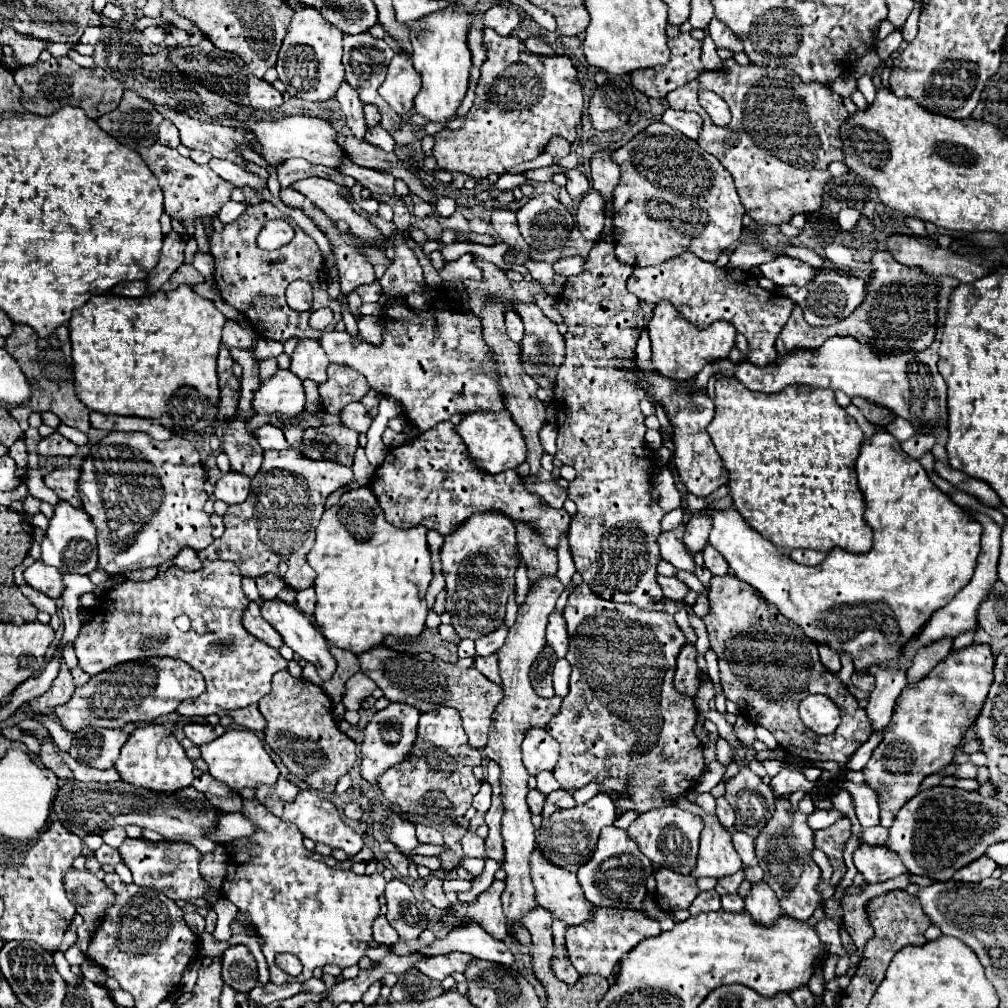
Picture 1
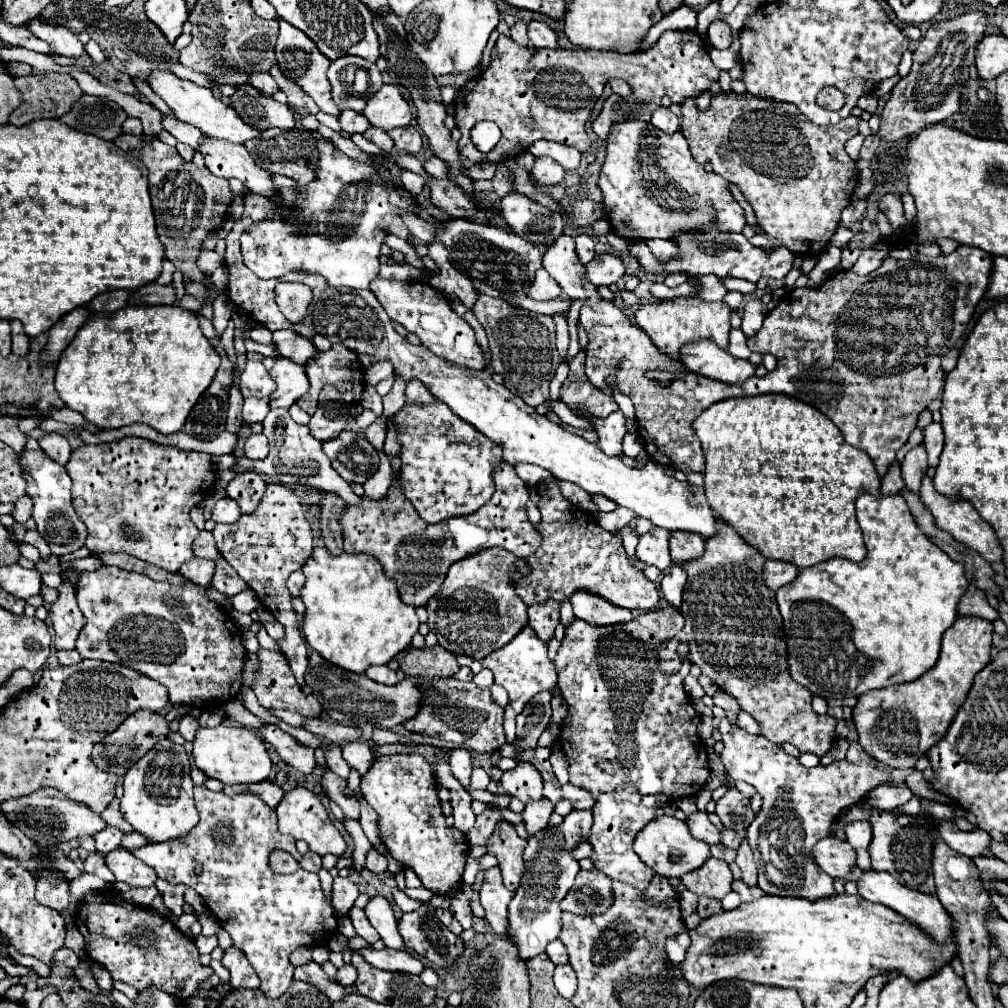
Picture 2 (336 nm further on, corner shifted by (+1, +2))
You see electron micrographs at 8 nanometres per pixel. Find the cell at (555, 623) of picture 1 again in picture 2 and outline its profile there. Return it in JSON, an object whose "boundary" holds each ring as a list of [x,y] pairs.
{"boundary":[[[524,626],[506,646],[494,650],[486,658],[482,658],[482,666],[494,672],[494,680],[502,684],[510,696],[510,706],[516,714],[522,712],[524,704],[542,690],[554,690],[556,686],[556,668],[554,662],[548,658],[548,644],[540,640],[530,626]]]}

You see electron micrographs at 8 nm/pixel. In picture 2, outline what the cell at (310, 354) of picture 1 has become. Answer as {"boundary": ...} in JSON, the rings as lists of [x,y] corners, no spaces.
{"boundary":[[[278,358],[270,370],[270,376],[276,380],[276,392],[270,398],[272,408],[290,408],[310,390],[310,380],[304,366],[288,358]]]}

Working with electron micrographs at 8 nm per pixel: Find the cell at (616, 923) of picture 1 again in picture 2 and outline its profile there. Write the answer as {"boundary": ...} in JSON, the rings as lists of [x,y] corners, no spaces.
{"boundary":[[[570,964],[556,966],[556,970],[554,970],[554,984],[556,984],[558,992],[564,998],[568,998],[568,1000],[576,994],[576,974],[574,974]]]}

